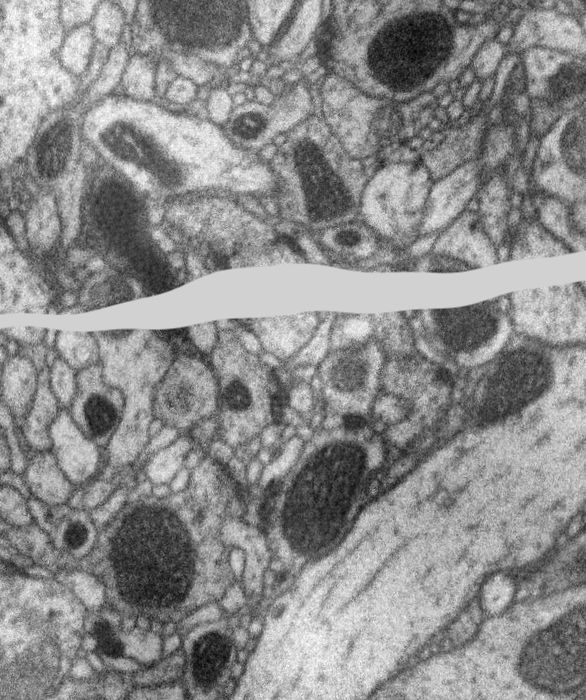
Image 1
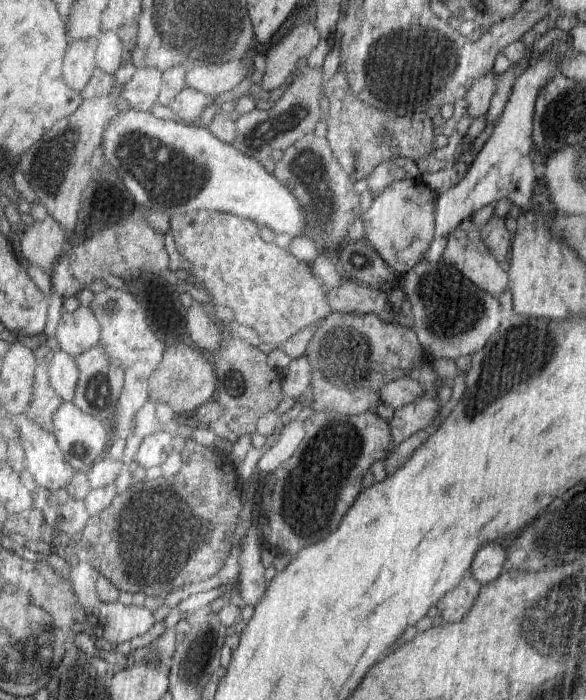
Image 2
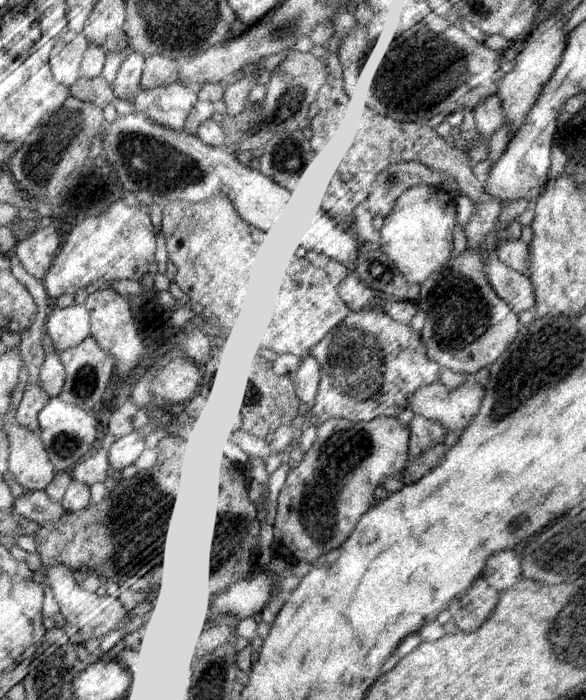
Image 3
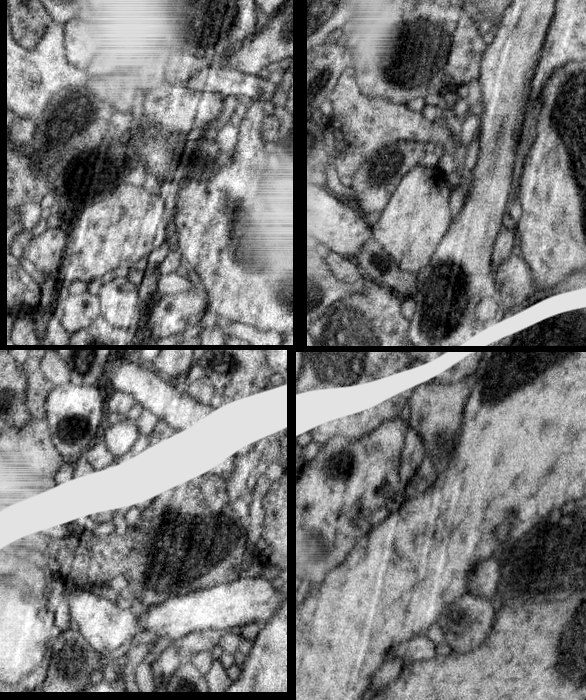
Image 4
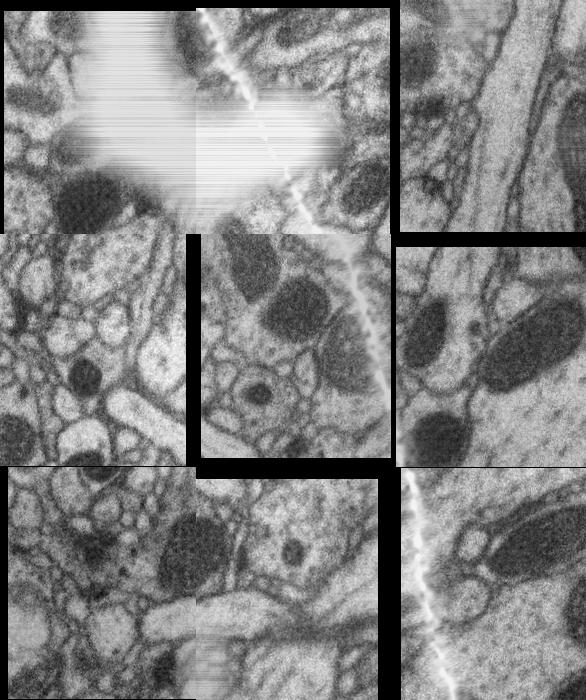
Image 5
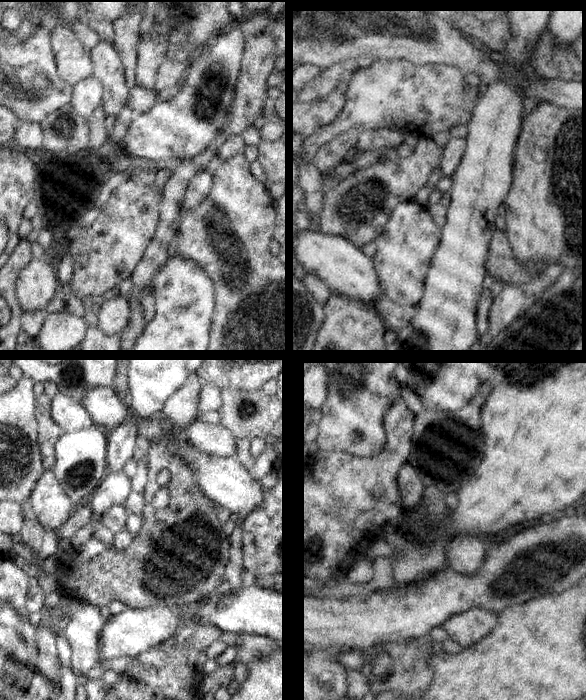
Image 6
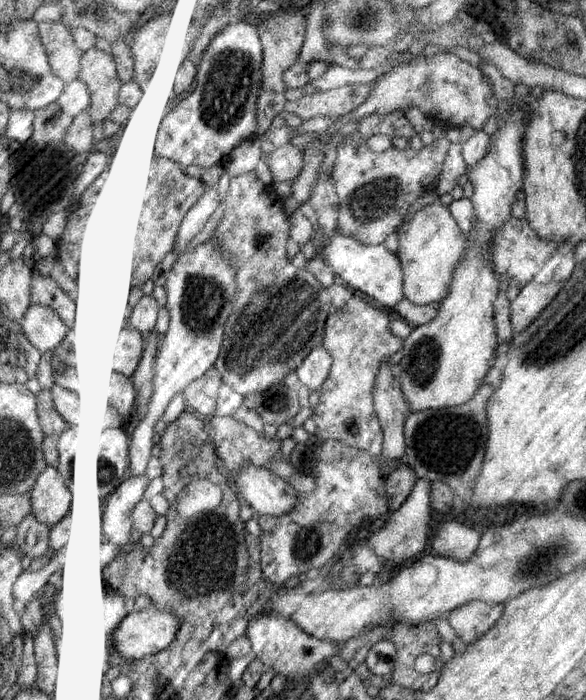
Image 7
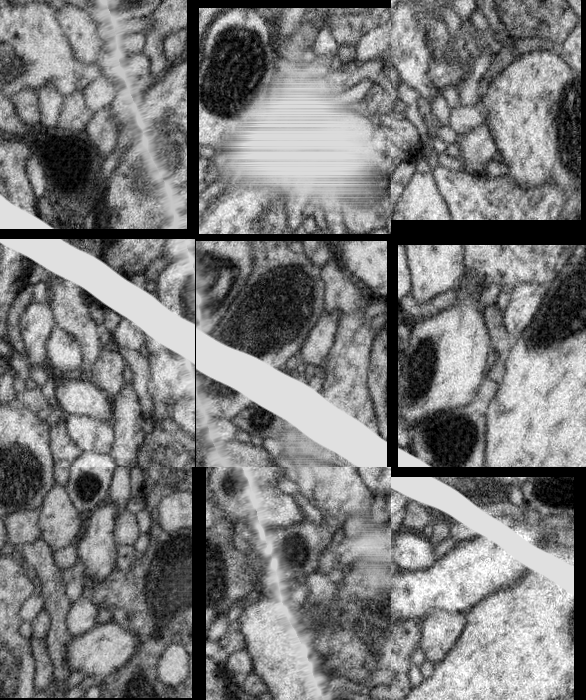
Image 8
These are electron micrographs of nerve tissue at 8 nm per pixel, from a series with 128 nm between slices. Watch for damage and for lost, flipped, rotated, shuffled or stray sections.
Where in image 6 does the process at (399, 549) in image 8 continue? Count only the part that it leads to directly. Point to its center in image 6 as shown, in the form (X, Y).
(466, 554)

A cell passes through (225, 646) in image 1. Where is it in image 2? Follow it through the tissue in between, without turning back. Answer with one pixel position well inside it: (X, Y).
(197, 657)

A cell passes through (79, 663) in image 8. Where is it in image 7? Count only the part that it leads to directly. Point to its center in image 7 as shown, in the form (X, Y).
(141, 634)

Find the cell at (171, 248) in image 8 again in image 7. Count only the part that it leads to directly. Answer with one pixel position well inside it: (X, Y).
(193, 224)

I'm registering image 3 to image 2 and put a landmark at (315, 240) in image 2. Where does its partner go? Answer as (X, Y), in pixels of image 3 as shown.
(329, 245)

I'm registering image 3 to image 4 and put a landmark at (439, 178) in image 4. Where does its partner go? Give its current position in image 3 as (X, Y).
(445, 199)

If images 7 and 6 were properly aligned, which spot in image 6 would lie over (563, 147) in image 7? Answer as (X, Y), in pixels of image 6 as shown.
(541, 155)

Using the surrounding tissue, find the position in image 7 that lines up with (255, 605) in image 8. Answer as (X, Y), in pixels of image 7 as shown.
(257, 594)

